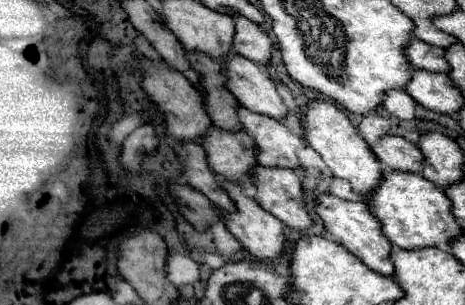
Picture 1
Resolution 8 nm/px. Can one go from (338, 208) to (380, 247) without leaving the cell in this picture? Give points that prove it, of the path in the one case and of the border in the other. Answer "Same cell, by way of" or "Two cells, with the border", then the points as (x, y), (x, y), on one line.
Same cell, by way of (361, 234), (377, 240)

